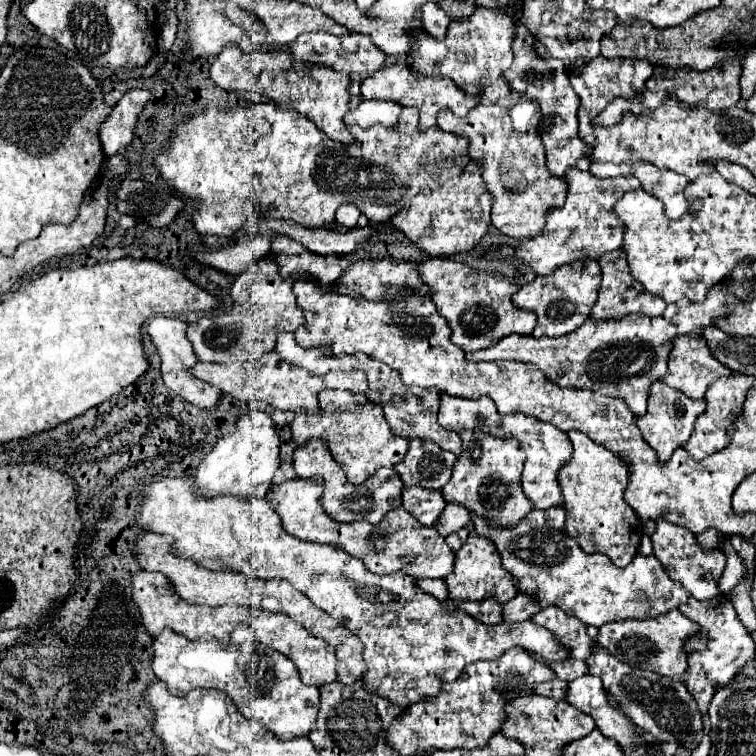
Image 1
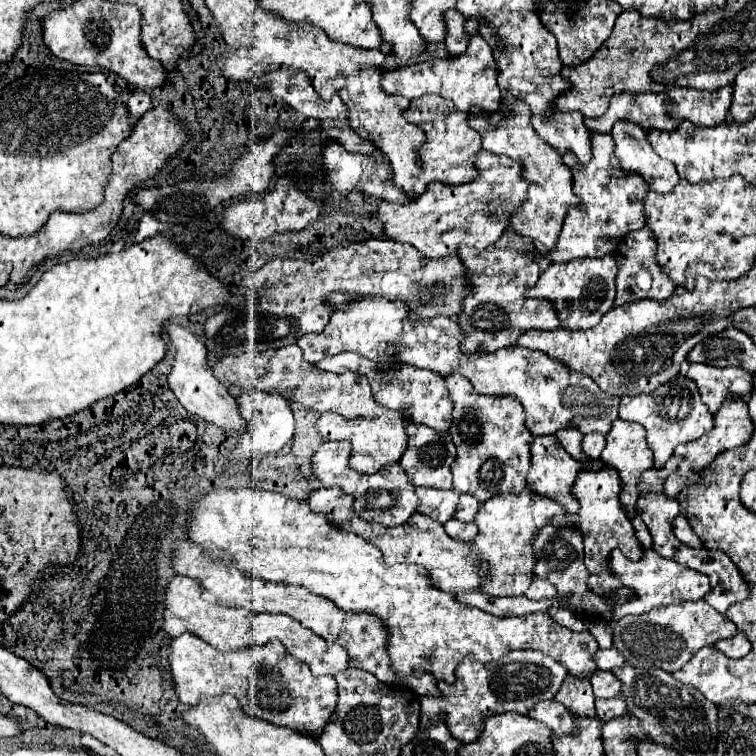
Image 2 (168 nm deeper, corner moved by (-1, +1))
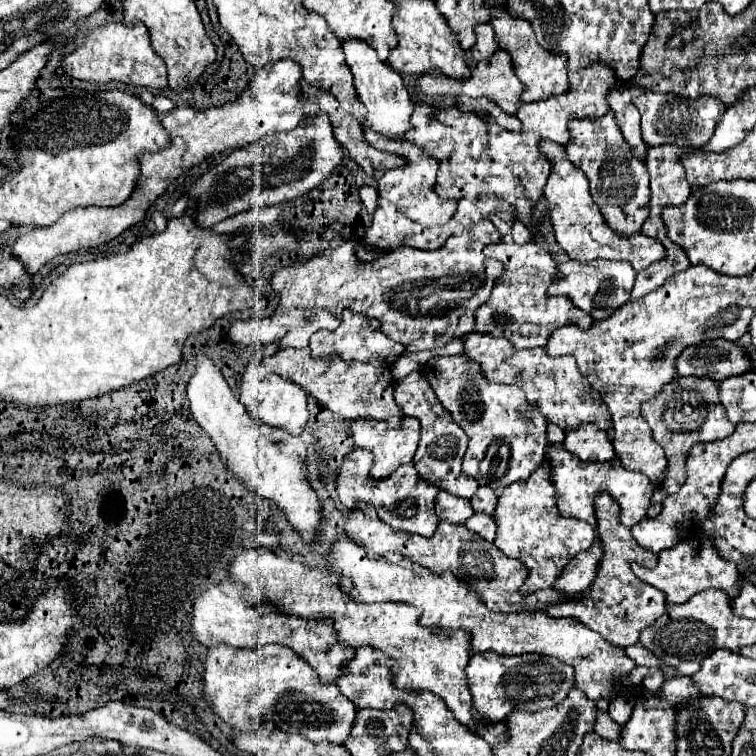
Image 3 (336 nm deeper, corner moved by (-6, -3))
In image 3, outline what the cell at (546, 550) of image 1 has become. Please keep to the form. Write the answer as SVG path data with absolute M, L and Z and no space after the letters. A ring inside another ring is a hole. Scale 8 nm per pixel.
M687 539L667 551L661 551L659 563L653 569L643 569L637 563L631 563L631 569L643 583L653 585L659 591L663 591L667 597L667 603L687 603L691 599L691 595L707 591L707 589L723 589L729 597L735 597L739 591L737 589L739 573L735 571L735 565L719 559L719 555L715 555L715 549L711 547L711 543L705 543L705 539L701 539L699 543L697 543L697 539Z

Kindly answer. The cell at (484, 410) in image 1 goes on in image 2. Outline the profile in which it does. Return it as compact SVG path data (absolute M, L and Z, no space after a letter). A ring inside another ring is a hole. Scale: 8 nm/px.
M540 435L540 437L534 437L534 443L532 443L532 465L530 465L530 471L528 471L528 485L532 491L536 491L538 495L542 497L548 497L560 505L564 505L574 517L578 515L578 507L580 503L574 499L572 495L572 485L578 477L578 471L600 471L604 469L606 463L602 463L600 459L594 459L594 461L588 461L586 465L578 459L574 459L560 443L554 435Z

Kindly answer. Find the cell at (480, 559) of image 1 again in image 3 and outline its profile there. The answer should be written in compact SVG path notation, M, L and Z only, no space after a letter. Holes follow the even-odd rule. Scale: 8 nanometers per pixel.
M547 465L531 473L529 479L505 487L499 495L493 517L497 525L497 537L493 541L495 547L501 549L505 555L519 559L529 571L527 581L519 589L519 593L523 595L531 595L541 589L553 587L563 567L577 553L587 551L595 541L595 529L589 523L559 515L555 507L555 489L551 487Z

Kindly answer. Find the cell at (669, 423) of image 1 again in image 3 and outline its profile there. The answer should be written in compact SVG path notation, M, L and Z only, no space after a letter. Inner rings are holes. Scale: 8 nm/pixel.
M675 377L673 385L675 389L663 387L659 395L649 399L647 403L641 405L641 415L647 419L651 431L653 431L653 441L659 443L665 451L667 457L667 475L663 479L663 489L671 495L677 493L685 481L685 471L683 471L683 461L687 459L687 451L691 445L701 443L701 441L717 441L725 439L735 431L735 425L729 423L723 405L719 405L717 399L717 383L711 379L703 377Z

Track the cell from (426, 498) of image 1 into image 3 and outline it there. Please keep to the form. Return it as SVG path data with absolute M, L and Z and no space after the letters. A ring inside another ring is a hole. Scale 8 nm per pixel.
M441 491L435 499L435 513L441 521L461 525L465 519L469 519L473 515L473 509L471 509L469 499L447 495L445 491Z

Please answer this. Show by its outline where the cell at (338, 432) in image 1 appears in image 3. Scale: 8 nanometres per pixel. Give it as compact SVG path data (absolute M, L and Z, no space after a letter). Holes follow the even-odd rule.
M403 417L399 427L385 429L367 429L365 435L357 435L355 439L365 441L365 449L371 449L375 455L371 477L385 479L395 471L395 467L411 463L417 443L419 443L419 421L413 417Z

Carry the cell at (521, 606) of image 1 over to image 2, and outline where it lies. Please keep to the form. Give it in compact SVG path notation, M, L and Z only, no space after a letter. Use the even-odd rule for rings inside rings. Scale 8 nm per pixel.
M538 577L530 585L530 589L526 591L526 597L528 599L534 599L534 601L538 601L538 599L550 599L554 595L558 595L554 591L554 587L550 587L550 583L546 583L546 579L538 579Z

